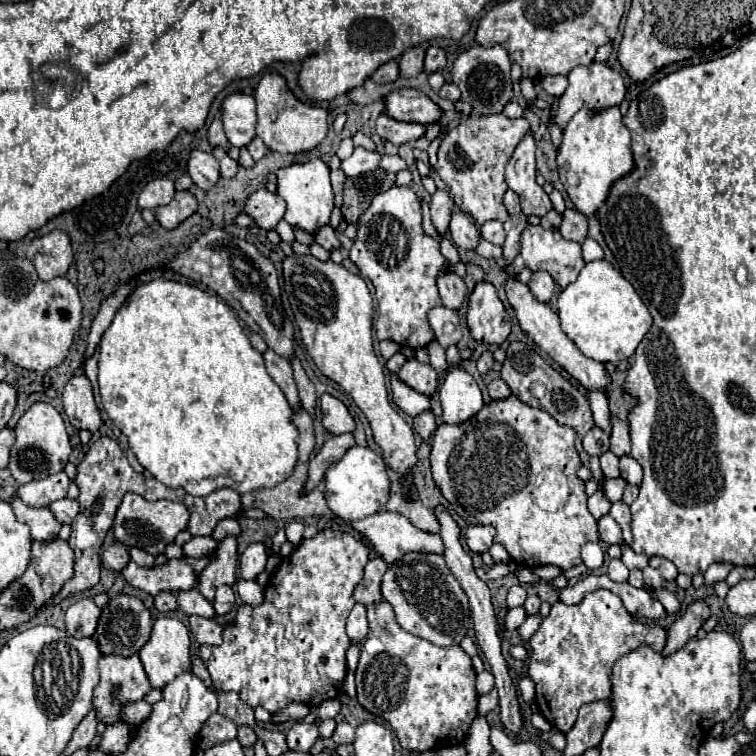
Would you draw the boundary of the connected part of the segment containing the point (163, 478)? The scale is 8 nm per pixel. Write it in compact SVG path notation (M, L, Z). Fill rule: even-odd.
M155 279L145 285L135 287L135 291L119 307L111 325L107 327L107 331L101 337L101 343L99 343L99 391L101 391L101 403L103 403L109 419L127 437L129 447L135 453L137 461L155 479L159 479L163 485L167 485L171 489L181 487L195 497L205 497L207 493L213 493L215 489L223 489L223 487L231 487L237 493L247 493L247 491L255 491L255 489L263 489L263 487L275 487L277 483L285 481L293 473L293 467L297 463L297 443L295 443L297 429L289 421L293 409L287 403L287 399L283 397L283 391L279 389L279 385L265 371L263 355L251 347L247 335L243 333L243 329L239 325L235 311L229 305L225 305L215 293L211 293L211 291L207 293L195 285L185 285L185 283L167 281L167 279Z

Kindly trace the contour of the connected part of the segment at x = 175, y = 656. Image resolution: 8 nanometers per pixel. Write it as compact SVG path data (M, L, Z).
M159 617L153 623L149 641L139 651L145 673L155 689L163 689L179 673L189 671L189 629L175 617Z

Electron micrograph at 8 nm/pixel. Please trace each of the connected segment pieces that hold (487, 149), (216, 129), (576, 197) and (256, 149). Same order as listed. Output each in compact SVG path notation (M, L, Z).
M491 113L491 117L475 117L471 115L457 127L453 127L439 147L439 163L437 173L447 183L449 193L455 199L455 205L471 215L475 223L483 225L491 219L507 221L509 213L503 205L503 195L507 191L507 183L503 181L505 163L509 161L513 149L529 131L527 119L507 119L501 113Z
M215 119L215 121L209 125L209 133L207 133L207 137L209 137L209 143L211 143L211 145L221 145L221 147L229 153L231 159L235 159L235 161L239 159L239 149L233 147L233 145L227 141L227 137L225 137L225 133L223 133L221 119Z
M587 107L579 109L563 129L563 141L557 151L557 169L577 211L593 215L603 205L611 183L633 169L631 135L621 121L619 107L607 107L601 111L589 111Z
M255 137L255 139L253 139L249 145L247 145L247 151L251 153L251 157L253 157L255 161L259 161L259 159L261 159L261 157L267 153L267 147L263 145L263 141L261 141L259 137Z

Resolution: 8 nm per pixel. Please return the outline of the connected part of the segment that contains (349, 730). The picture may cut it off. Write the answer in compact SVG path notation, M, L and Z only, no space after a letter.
M347 721L337 723L337 729L333 733L333 741L335 743L353 743L355 739L355 727L351 727Z

